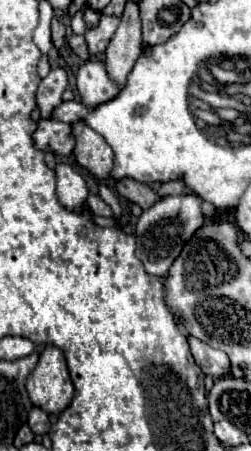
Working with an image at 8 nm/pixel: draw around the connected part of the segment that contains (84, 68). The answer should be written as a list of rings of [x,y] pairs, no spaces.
[[[88,60],[80,66],[76,74],[76,86],[86,108],[96,108],[98,104],[112,100],[120,92],[120,88],[108,78],[104,62],[100,60]]]

